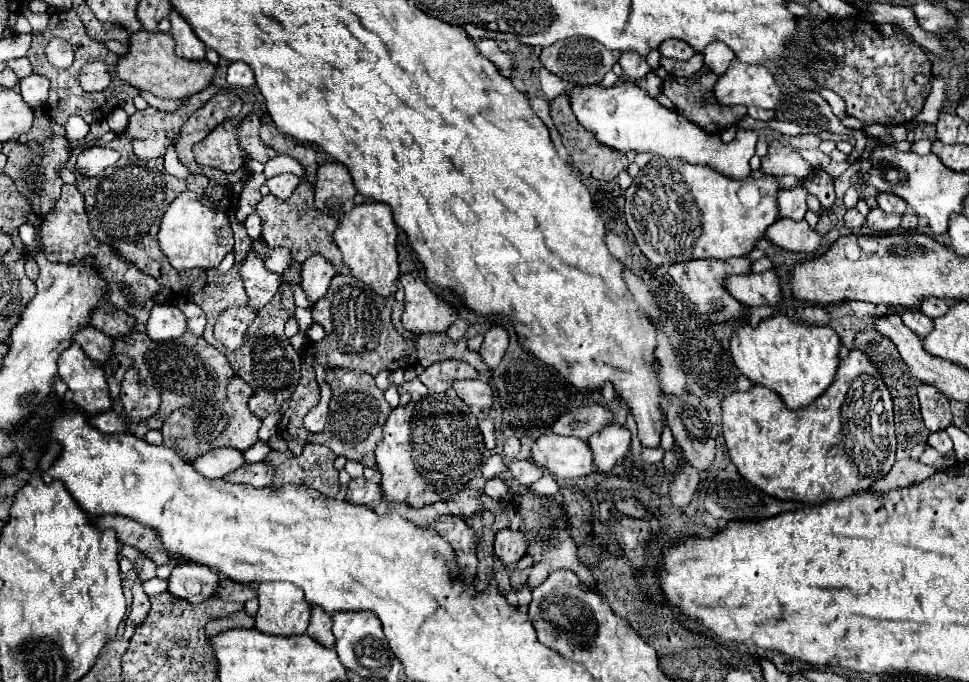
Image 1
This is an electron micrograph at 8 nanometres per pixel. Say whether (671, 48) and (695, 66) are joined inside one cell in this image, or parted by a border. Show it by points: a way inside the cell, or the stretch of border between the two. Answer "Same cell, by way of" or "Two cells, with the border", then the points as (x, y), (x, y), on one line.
Two cells, with the border (662, 57), (686, 61), (690, 60), (690, 58), (697, 53)

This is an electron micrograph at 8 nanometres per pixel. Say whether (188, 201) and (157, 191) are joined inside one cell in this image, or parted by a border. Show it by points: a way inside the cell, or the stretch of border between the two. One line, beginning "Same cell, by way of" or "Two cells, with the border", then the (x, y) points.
Two cells, with the border (187, 271), (177, 271), (170, 264), (165, 253), (161, 253), (157, 237), (159, 227), (164, 212), (182, 192), (191, 190), (198, 196), (206, 196)

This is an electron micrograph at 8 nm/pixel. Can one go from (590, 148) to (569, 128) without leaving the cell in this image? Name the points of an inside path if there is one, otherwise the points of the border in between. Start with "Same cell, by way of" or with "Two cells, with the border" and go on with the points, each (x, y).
Same cell, by way of (580, 136)

